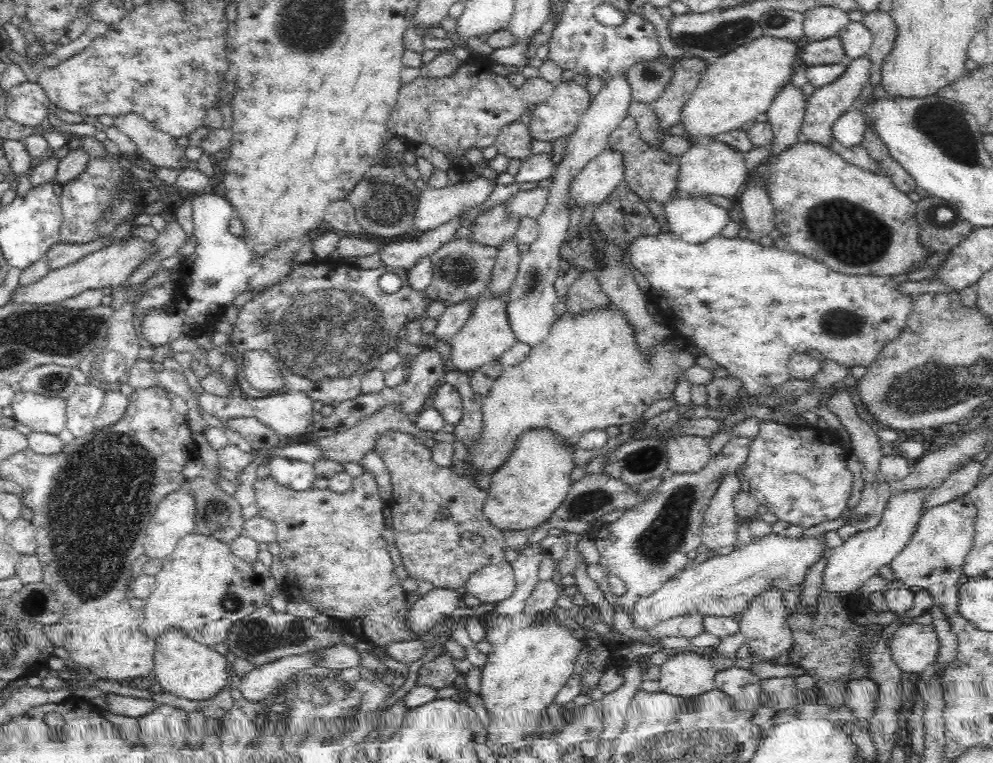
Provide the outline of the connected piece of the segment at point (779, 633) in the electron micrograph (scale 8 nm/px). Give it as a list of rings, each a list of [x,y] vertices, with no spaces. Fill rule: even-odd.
[[[772,587],[755,597],[752,597],[746,610],[742,611],[742,621],[739,630],[747,639],[752,656],[760,660],[770,660],[776,656],[788,652],[792,646],[792,629],[788,627],[789,612],[784,606],[784,591],[778,587]]]

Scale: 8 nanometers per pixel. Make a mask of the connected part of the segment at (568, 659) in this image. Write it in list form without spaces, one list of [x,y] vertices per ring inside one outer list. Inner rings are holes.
[[[492,611],[488,614],[485,626],[485,639],[492,645],[492,652],[487,656],[487,664],[482,667],[481,692],[479,696],[495,720],[496,732],[490,731],[488,743],[512,744],[535,734],[540,729],[540,712],[550,706],[565,689],[566,684],[575,674],[575,665],[579,657],[589,646],[584,639],[577,638],[573,630],[559,624],[559,616],[553,613],[542,616],[540,620],[530,622],[524,612],[510,617],[498,615]]]

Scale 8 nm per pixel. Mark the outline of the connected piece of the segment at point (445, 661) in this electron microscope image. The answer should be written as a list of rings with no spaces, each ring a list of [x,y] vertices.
[[[444,652],[434,661],[426,663],[420,668],[418,686],[432,686],[437,690],[450,687],[458,676],[458,671],[453,665],[453,659]]]

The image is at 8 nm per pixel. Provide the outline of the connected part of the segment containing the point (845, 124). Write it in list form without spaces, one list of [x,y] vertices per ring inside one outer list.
[[[852,108],[834,123],[833,138],[840,147],[854,149],[863,142],[865,131],[864,115],[859,110]]]

